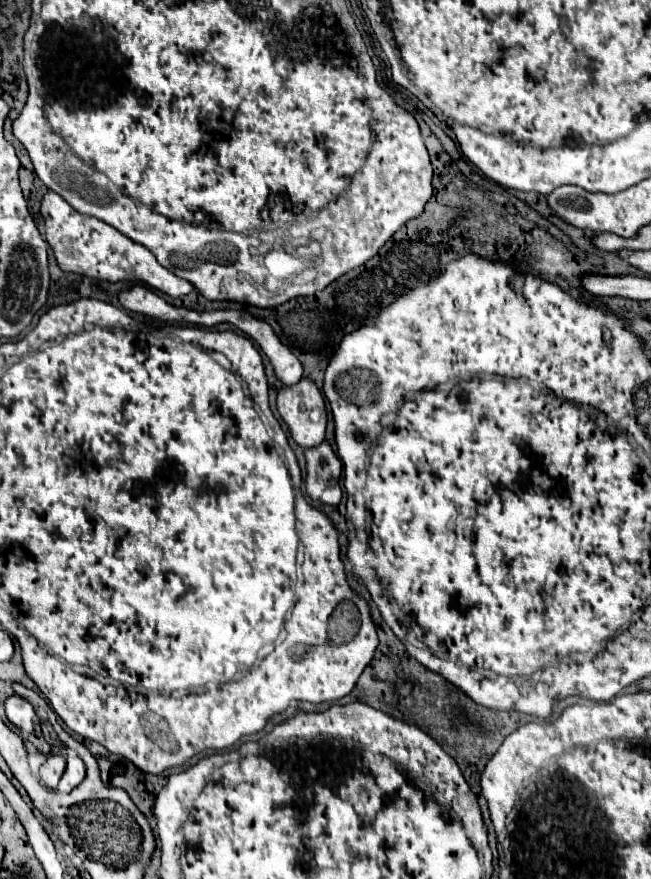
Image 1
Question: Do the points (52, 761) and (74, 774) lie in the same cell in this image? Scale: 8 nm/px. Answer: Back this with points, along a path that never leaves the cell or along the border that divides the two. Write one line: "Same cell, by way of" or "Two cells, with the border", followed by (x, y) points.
Two cells, with the border (57, 791), (60, 778), (62, 777), (62, 774), (64, 774), (64, 770), (66, 769), (65, 754)

